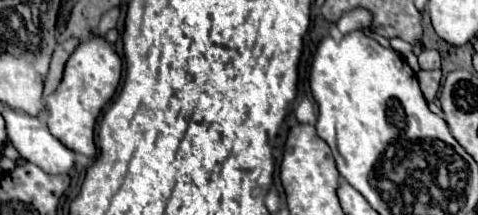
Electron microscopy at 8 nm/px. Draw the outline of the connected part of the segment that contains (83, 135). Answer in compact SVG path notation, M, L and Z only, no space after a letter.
M95 31L89 39L81 41L71 57L65 63L63 79L55 93L45 97L45 111L47 111L47 127L51 135L55 135L65 147L75 153L83 153L87 157L95 157L95 121L101 113L103 105L113 97L121 79L121 57L117 55L115 47Z

